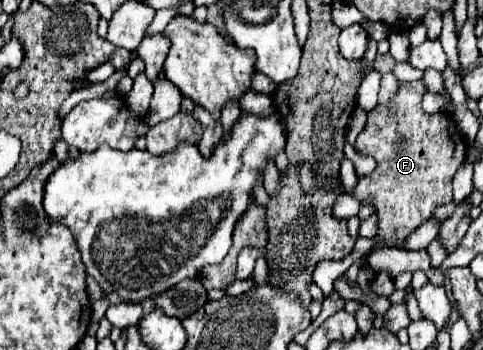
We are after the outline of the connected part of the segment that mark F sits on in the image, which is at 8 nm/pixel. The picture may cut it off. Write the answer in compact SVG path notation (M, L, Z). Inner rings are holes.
M423 81L403 83L389 105L377 105L369 113L365 131L355 141L355 151L375 157L377 167L373 173L358 178L351 195L361 203L373 203L379 219L377 239L385 241L385 247L405 249L407 237L429 221L437 207L451 203L451 181L467 153L467 145L449 115L429 115L421 109L423 93ZM397 139L403 139L403 143L397 145Z

